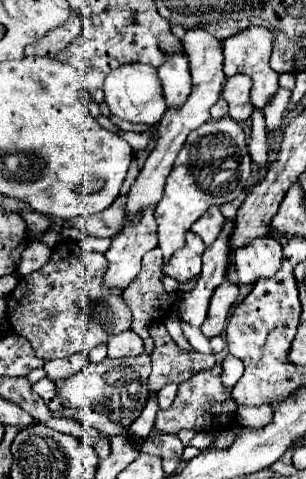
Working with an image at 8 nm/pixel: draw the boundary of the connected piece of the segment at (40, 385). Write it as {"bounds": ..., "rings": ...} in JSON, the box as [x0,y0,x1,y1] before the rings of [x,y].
{"bounds":[33,377,63,411],"rings":[[[43,377],[43,379],[39,379],[35,385],[33,385],[33,389],[43,397],[43,401],[45,401],[45,405],[51,409],[51,411],[59,411],[63,405],[61,405],[61,401],[57,401],[57,393],[55,393],[55,383],[49,379],[49,377]]]}

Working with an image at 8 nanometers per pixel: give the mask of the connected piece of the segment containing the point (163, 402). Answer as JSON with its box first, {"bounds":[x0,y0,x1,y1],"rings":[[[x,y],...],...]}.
{"bounds":[157,383,179,409],"rings":[[[173,383],[161,387],[161,391],[157,393],[157,399],[159,399],[159,407],[161,407],[161,409],[169,409],[169,405],[173,403],[173,399],[175,399],[175,395],[177,395],[177,389],[179,389],[179,387],[173,385]]]}

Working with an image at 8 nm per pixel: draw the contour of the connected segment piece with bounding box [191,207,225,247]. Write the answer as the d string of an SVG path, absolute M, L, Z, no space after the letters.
M213 207L209 209L209 213L205 213L205 217L201 217L201 221L197 221L191 229L195 235L199 235L203 239L203 243L207 247L213 245L213 241L219 237L221 229L225 225L225 217L221 215L219 207Z

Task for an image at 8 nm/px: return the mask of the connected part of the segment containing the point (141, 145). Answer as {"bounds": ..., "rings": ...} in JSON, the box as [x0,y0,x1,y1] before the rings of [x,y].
{"bounds":[119,129,153,151],"rings":[[[151,129],[143,131],[143,133],[123,133],[123,131],[119,131],[119,135],[133,147],[133,151],[141,151],[149,145],[149,141],[153,137],[153,131]]]}

